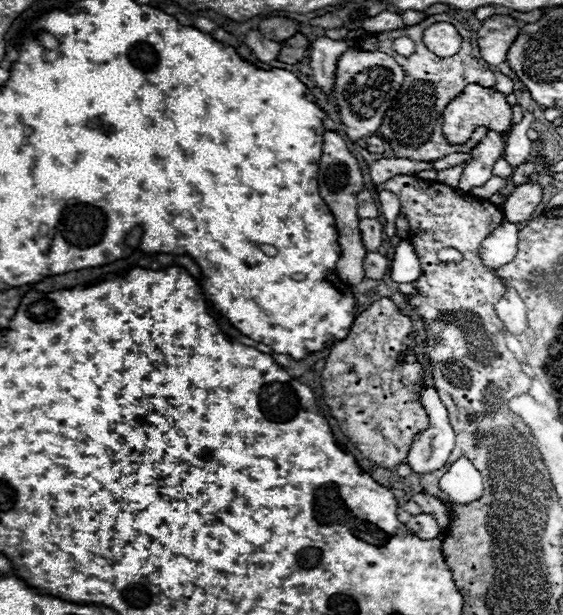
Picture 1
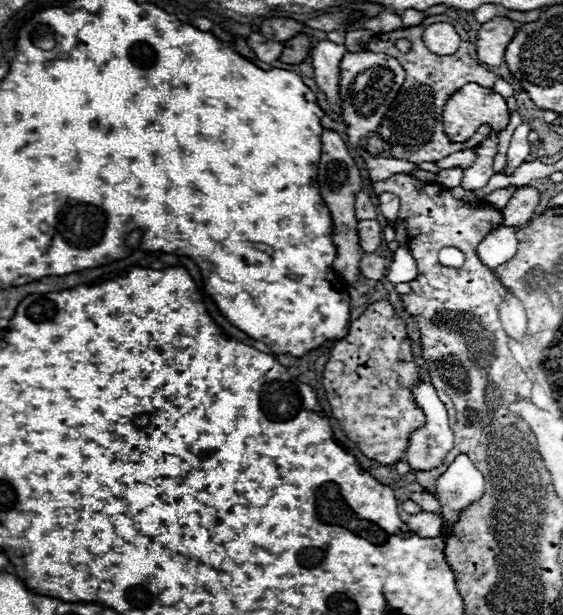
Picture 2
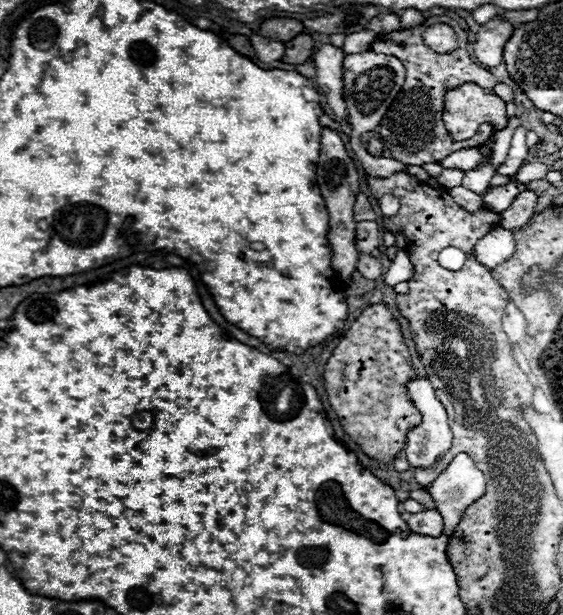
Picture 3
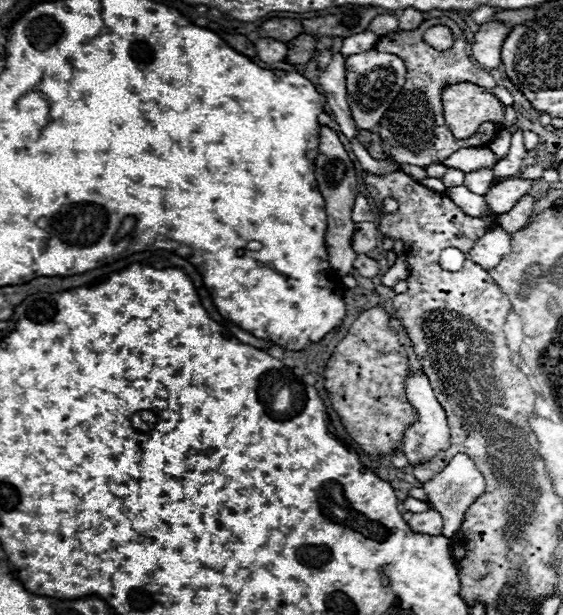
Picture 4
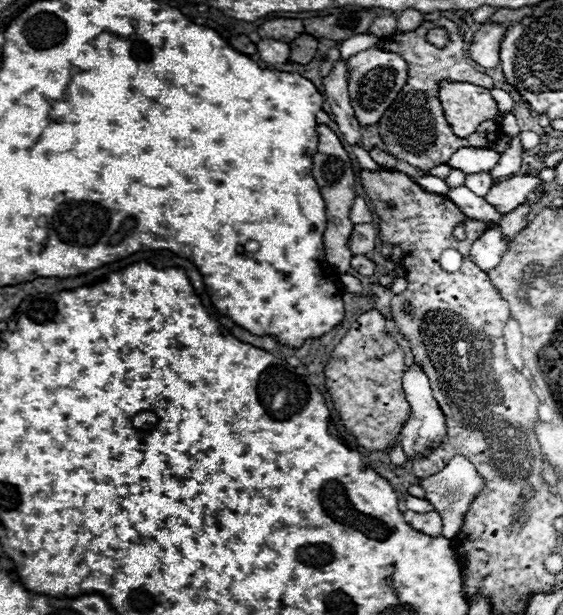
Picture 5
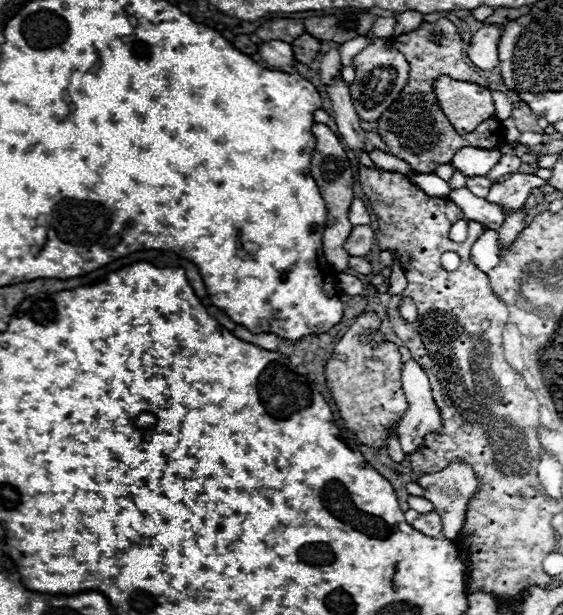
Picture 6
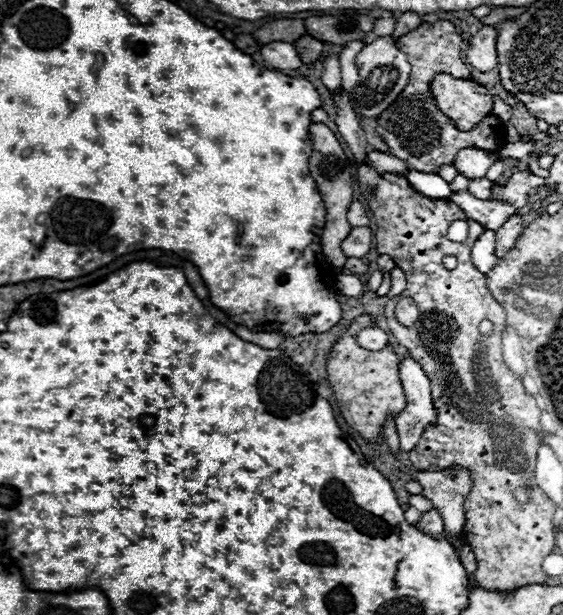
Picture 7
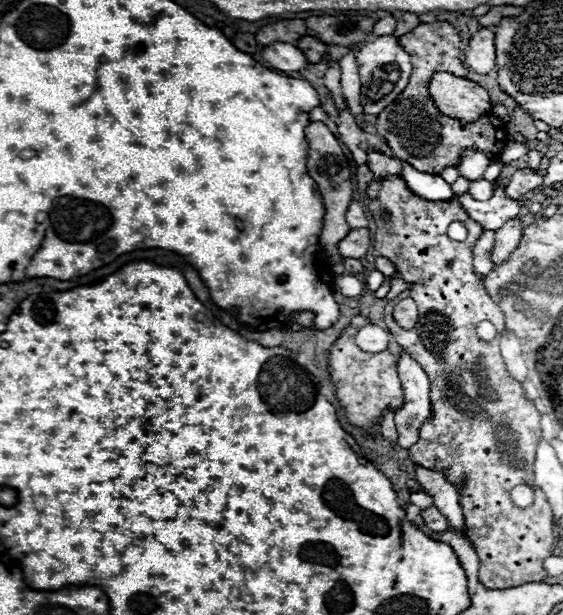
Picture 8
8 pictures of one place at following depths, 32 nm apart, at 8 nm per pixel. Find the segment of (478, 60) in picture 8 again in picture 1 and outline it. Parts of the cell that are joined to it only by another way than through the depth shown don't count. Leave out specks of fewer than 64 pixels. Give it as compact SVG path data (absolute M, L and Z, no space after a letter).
M492 14L478 28L480 54L488 64L506 62L508 48L520 34L520 24L510 14Z

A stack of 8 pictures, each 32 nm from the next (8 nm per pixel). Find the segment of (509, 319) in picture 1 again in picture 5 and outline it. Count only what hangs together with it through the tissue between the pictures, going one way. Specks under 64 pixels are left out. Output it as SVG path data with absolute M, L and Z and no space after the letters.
M510 318L506 322L504 338L506 338L506 348L508 348L508 358L510 358L510 362L514 362L518 366L520 348L522 348L522 332L520 332L520 324L514 318Z

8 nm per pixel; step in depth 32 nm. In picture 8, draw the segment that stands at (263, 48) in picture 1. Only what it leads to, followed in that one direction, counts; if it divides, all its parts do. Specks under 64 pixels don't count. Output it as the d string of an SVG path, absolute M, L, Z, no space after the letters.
M274 42L264 46L262 50L262 58L276 70L282 72L292 72L292 70L302 70L306 66L306 60L302 56L302 52L292 46L292 44L284 44L284 42Z

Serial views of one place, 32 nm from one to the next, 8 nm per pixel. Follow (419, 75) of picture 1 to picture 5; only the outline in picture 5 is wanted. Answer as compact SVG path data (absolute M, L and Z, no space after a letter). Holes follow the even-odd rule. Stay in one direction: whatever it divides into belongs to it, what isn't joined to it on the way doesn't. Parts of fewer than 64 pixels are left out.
M438 18L432 22L422 22L420 28L412 32L402 32L402 34L390 34L382 38L382 48L402 54L402 58L408 64L408 80L398 98L392 102L392 106L386 110L382 120L378 122L378 134L382 136L382 142L388 148L388 154L394 158L408 162L412 166L418 166L420 170L428 172L430 168L444 164L450 160L450 156L464 146L476 146L476 148L490 148L500 136L500 128L496 122L482 122L478 130L468 136L468 138L456 138L454 132L450 130L444 114L442 114L442 104L438 98L438 88L442 80L450 82L472 82L478 86L492 88L494 82L488 74L478 72L472 64L470 58L466 58L466 42L458 30L458 26L448 20L448 18ZM430 28L446 28L450 32L450 44L446 48L434 48L432 44L426 42L426 32Z

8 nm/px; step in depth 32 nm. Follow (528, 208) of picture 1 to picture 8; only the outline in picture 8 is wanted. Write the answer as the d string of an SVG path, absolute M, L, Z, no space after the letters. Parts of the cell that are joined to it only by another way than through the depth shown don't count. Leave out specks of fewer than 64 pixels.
M518 218L508 220L502 228L496 230L496 244L494 244L494 252L492 252L494 264L504 262L516 250L518 242L520 242L520 234L522 234L522 224Z

